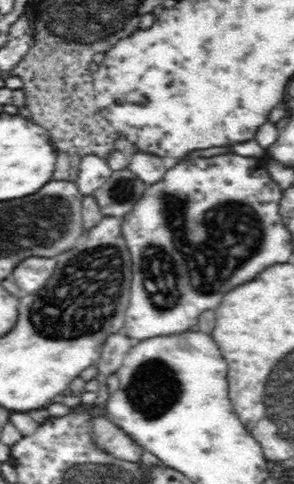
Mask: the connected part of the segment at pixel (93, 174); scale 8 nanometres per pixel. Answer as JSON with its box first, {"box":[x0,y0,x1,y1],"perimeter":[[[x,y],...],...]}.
{"box":[75,154,112,196],"perimeter":[[[86,154],[80,161],[79,174],[75,181],[80,193],[86,196],[103,188],[112,171],[107,159],[100,158],[96,154]]]}

